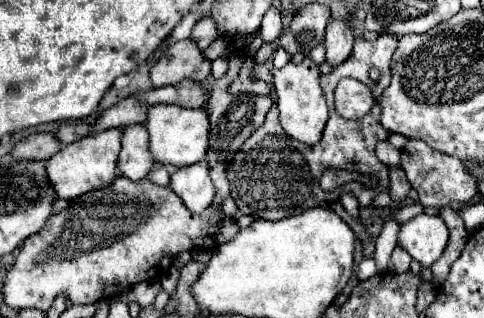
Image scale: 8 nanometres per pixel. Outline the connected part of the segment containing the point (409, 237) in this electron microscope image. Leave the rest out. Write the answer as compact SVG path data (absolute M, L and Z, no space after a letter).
M420 214L400 226L398 246L402 246L416 262L430 268L444 252L448 228L440 216Z

